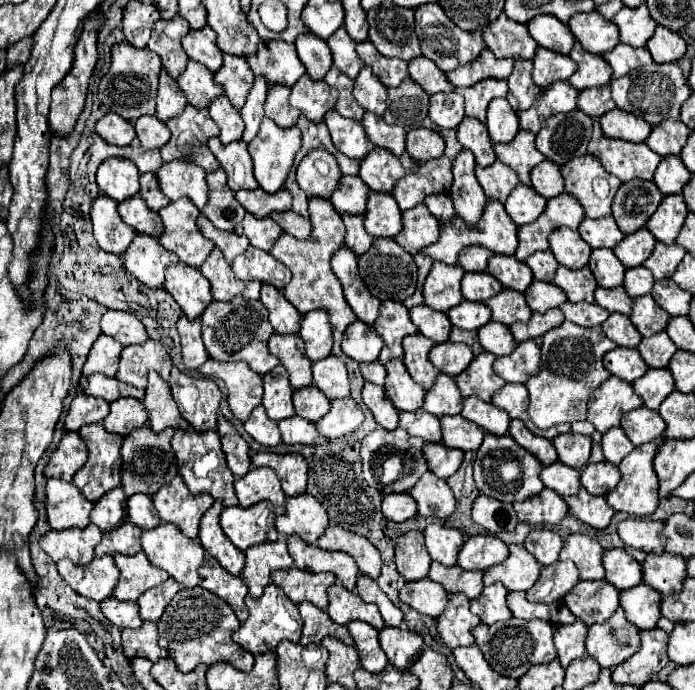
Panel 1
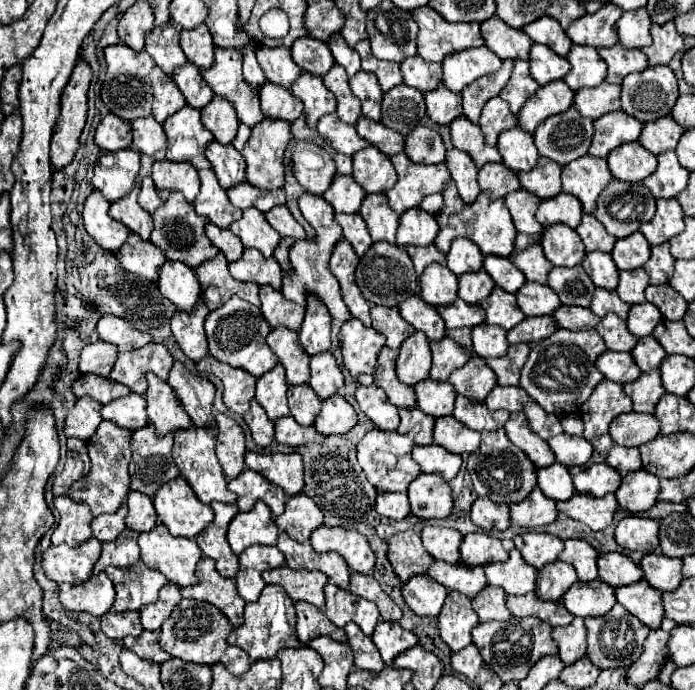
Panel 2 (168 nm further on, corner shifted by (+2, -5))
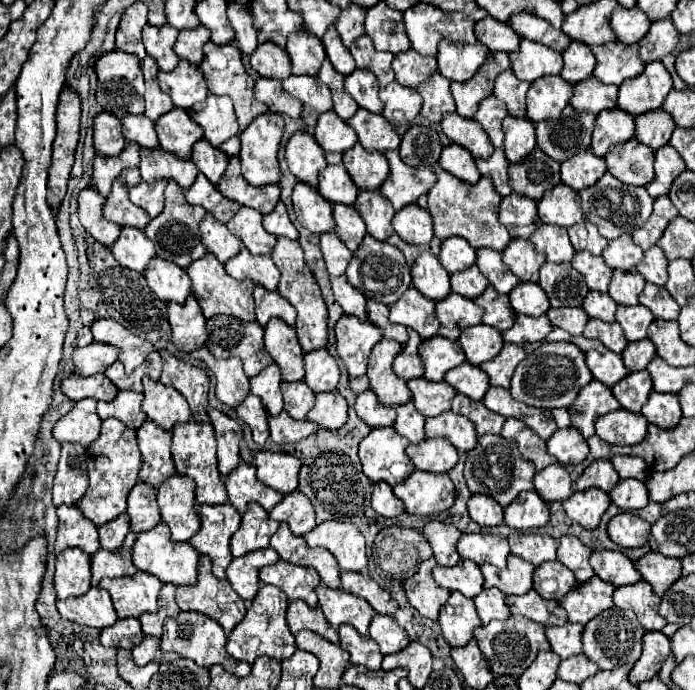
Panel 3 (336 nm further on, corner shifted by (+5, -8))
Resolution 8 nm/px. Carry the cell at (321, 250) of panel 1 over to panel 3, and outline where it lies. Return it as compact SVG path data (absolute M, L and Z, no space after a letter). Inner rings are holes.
M298 182L294 186L294 194L292 194L292 204L296 210L296 218L298 222L310 230L310 232L330 232L334 230L334 218L332 218L332 204L328 200L324 200L314 188L310 188L308 184Z

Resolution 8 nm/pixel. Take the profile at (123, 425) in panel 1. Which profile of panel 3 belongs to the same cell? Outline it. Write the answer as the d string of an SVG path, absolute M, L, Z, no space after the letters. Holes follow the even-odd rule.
M120 390L112 402L98 402L98 416L102 420L118 418L126 428L138 430L146 420L146 414L142 412L140 404L142 404L140 392Z

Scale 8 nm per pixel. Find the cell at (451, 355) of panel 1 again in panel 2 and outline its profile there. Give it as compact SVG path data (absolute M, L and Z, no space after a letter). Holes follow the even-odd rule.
M443 337L441 341L431 341L433 351L433 367L431 367L431 379L447 381L453 369L459 369L469 361L469 351L455 343L451 337Z

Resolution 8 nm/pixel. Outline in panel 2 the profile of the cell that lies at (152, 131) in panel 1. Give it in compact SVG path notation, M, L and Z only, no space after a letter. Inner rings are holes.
M153 115L131 121L133 127L133 147L145 155L159 155L167 147L163 127L155 121Z

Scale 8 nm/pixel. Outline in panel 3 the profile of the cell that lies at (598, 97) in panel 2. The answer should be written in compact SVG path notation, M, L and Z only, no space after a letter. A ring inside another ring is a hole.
M598 78L584 80L574 86L574 96L570 104L576 108L576 112L590 112L598 114L602 110L612 110L616 108L616 98L618 98L618 86L612 84L602 84Z

